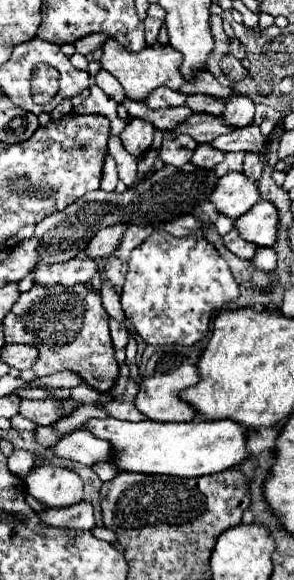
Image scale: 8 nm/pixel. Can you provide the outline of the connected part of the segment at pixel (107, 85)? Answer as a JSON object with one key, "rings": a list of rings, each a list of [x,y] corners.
{"rings":[[[99,70],[99,74],[95,76],[97,80],[97,86],[109,94],[115,102],[123,102],[125,100],[125,92],[123,92],[123,86],[117,82],[117,78],[113,78],[107,70]]]}

